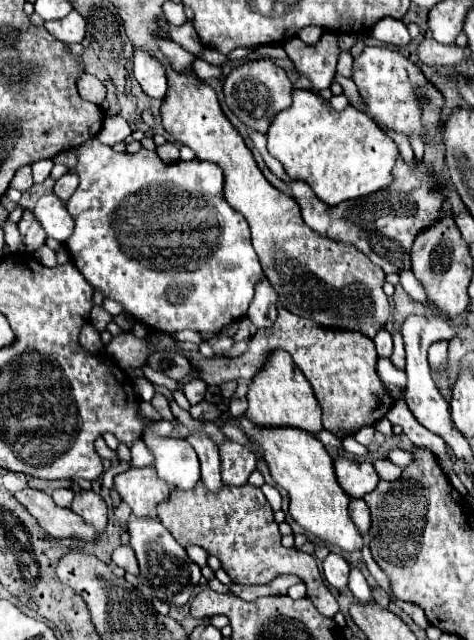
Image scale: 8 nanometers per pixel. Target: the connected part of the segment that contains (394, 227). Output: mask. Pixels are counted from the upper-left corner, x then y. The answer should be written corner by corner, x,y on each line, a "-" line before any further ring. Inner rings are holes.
399,161
395,167
397,179
393,185
387,187
387,191
377,191
371,193
369,197
343,201
341,205
335,207
325,205
301,179
291,179
287,181
287,185
301,207
305,223
313,231
333,241
343,241
347,245
357,247
361,253
367,253
367,257
375,265
381,265
381,269
391,269
391,273
395,273
411,267
409,251
413,239
417,237
417,233
421,233
433,221
439,219
441,205
445,201
445,193
437,193
433,189
425,165
415,163
415,167
417,169
411,171
403,161

